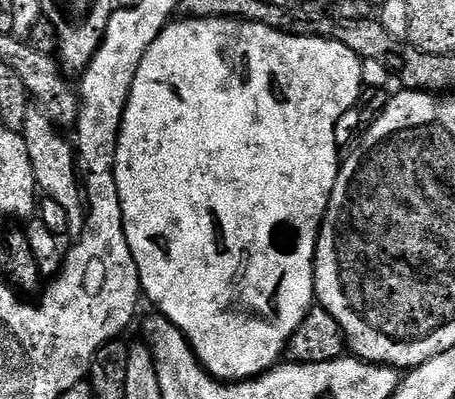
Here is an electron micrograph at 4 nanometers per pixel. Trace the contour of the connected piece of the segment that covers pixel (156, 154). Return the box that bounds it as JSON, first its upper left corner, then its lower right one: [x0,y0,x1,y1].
[114,17,364,383]

